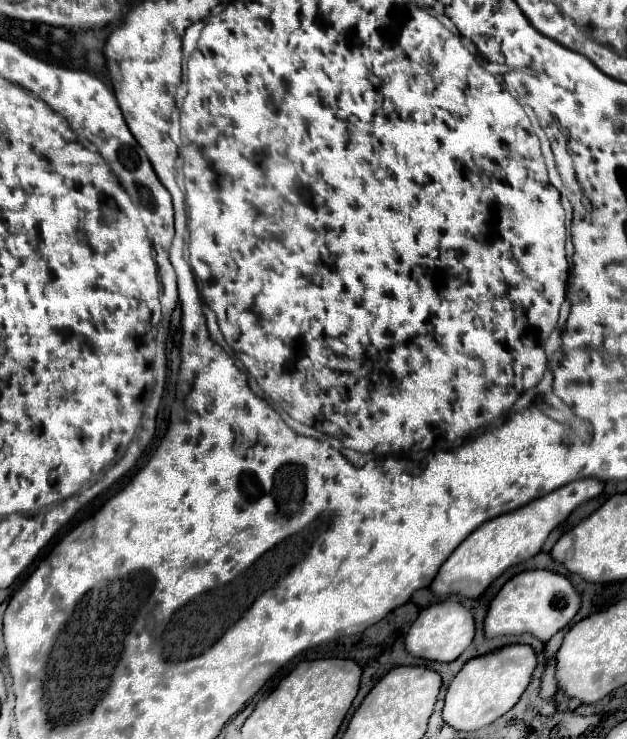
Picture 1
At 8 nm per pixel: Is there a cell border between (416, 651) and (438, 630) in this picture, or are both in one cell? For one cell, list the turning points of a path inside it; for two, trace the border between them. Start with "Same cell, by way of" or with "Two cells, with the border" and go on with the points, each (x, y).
Same cell, by way of (426, 636)

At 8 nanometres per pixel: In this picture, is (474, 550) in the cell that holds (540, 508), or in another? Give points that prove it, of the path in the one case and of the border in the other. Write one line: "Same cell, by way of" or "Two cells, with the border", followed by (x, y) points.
Same cell, by way of (489, 528)

